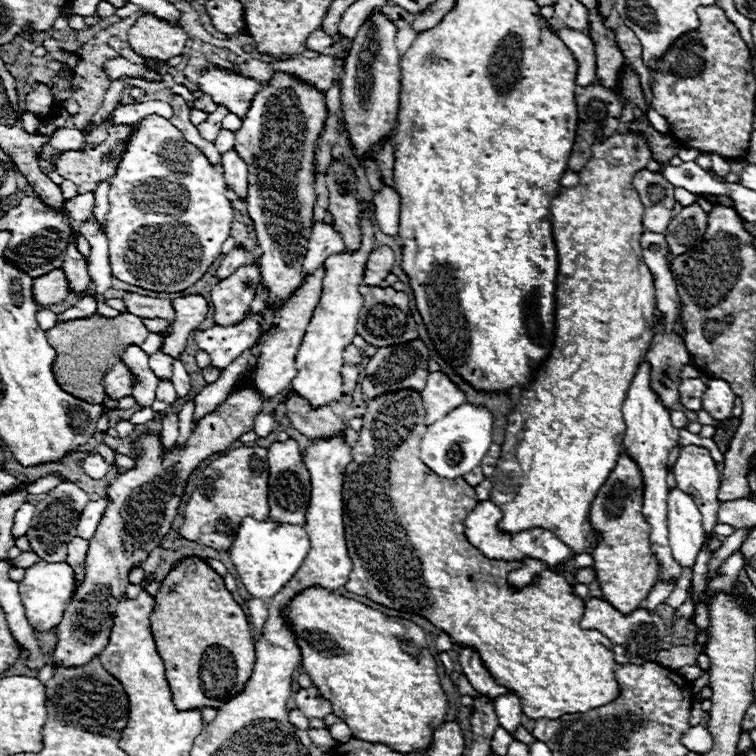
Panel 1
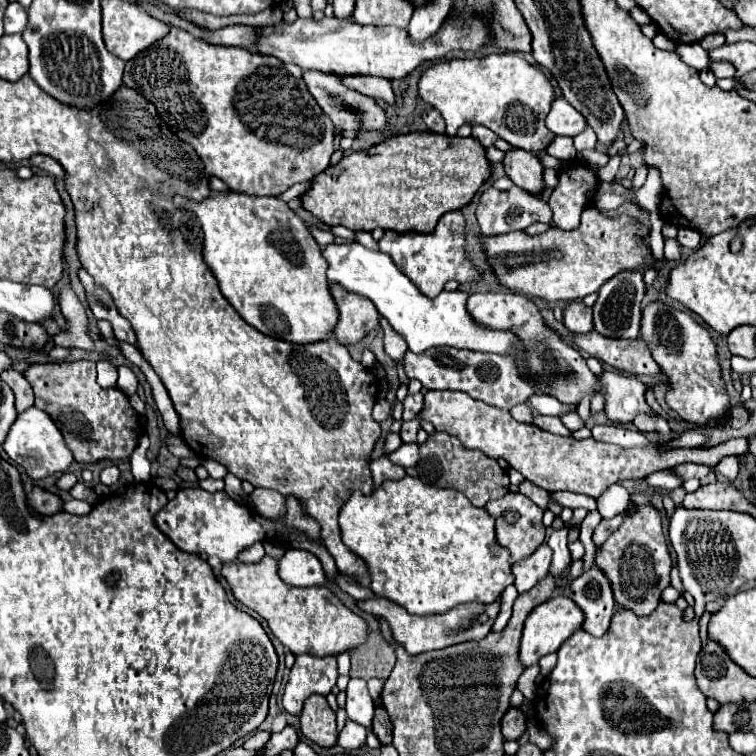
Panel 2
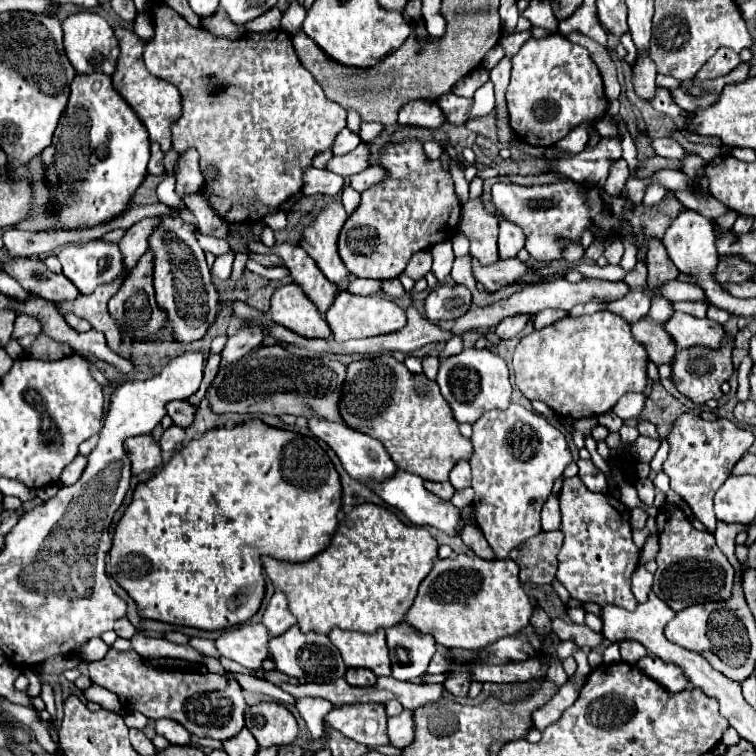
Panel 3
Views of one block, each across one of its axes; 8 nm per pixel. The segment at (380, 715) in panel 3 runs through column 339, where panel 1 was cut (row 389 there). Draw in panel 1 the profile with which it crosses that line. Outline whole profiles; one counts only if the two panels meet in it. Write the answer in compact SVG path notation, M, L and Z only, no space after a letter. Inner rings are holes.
M710 380L706 392L702 394L702 408L714 420L726 420L732 416L736 394L724 380Z

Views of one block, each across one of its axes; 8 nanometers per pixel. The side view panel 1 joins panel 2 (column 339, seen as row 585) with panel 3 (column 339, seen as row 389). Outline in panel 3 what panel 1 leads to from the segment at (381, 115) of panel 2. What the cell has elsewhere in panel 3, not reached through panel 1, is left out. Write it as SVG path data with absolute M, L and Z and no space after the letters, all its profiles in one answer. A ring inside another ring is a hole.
M412 138L402 144L388 144L382 150L380 164L386 168L388 178L362 192L360 208L346 220L340 232L338 252L350 274L390 280L402 274L412 254L452 236L452 212L456 232L460 202L454 192L452 176L442 170L440 160L428 160L424 156L420 140Z

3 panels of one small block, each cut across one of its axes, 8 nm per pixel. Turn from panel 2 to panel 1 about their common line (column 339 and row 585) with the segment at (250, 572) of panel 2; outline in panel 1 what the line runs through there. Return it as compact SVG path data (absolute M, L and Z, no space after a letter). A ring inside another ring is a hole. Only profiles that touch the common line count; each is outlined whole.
M626 452L620 454L608 480L602 484L590 506L590 526L600 534L600 540L592 550L592 568L602 590L602 598L622 614L630 614L640 608L642 600L656 584L658 562L650 550L650 526L642 514L640 470Z

